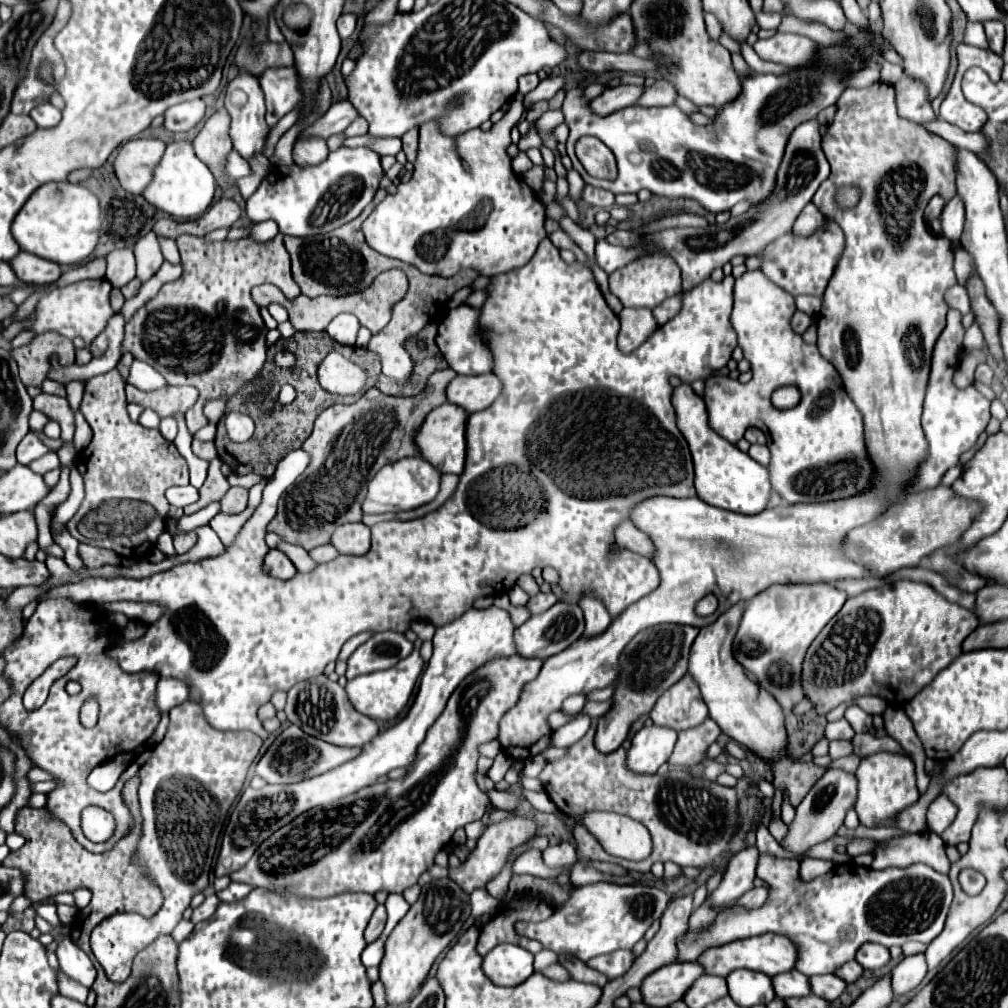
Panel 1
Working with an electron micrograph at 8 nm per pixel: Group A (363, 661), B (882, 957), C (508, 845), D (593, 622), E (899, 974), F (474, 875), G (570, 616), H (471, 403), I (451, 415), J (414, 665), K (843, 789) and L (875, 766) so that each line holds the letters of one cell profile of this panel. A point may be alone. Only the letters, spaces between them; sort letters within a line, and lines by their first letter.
A
B
C F
D
E
G
H
I
J
K
L

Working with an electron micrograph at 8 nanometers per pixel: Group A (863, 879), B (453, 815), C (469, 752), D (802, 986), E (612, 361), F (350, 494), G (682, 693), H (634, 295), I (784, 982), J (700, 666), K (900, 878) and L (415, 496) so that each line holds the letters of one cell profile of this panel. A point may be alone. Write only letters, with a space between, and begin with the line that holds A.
A K
B C
D I
E
F
G
H
J
L

